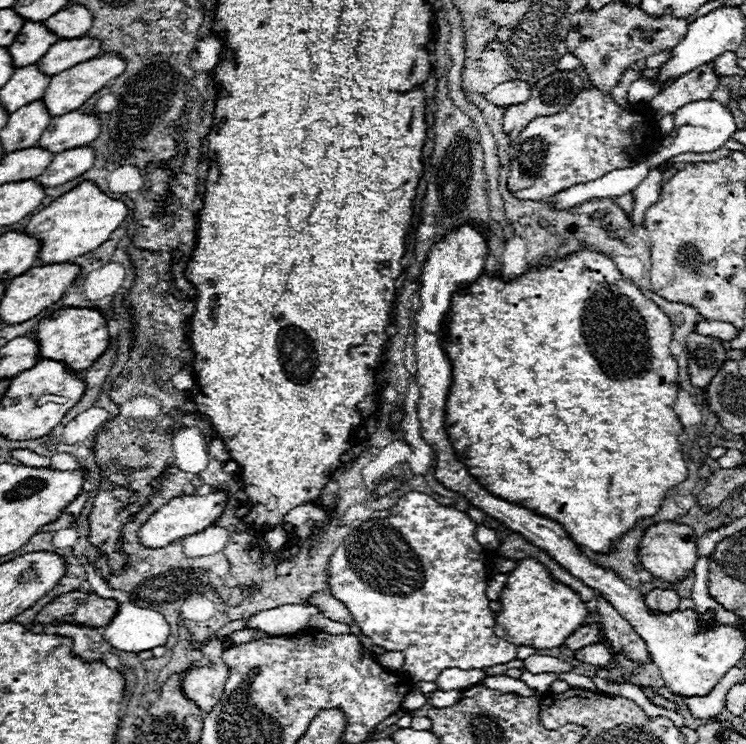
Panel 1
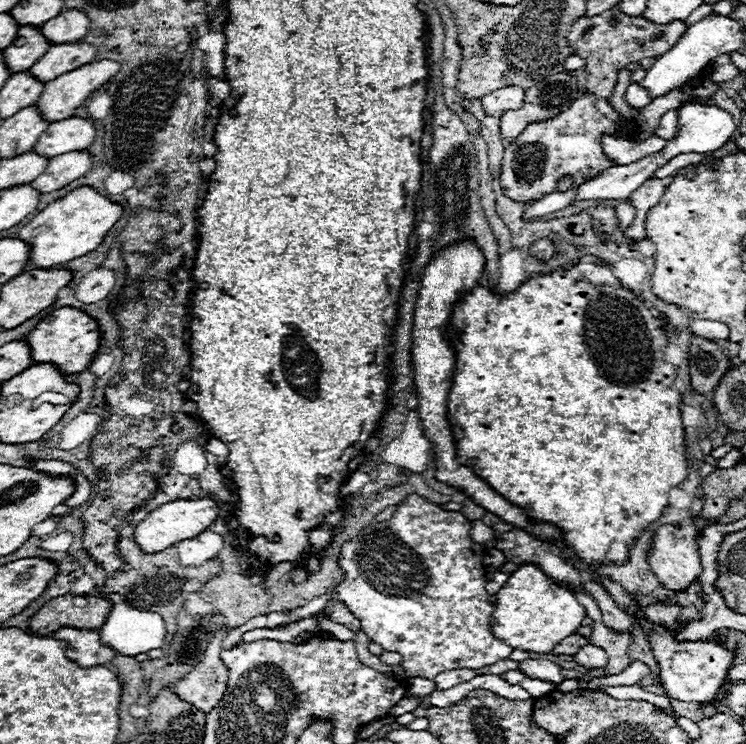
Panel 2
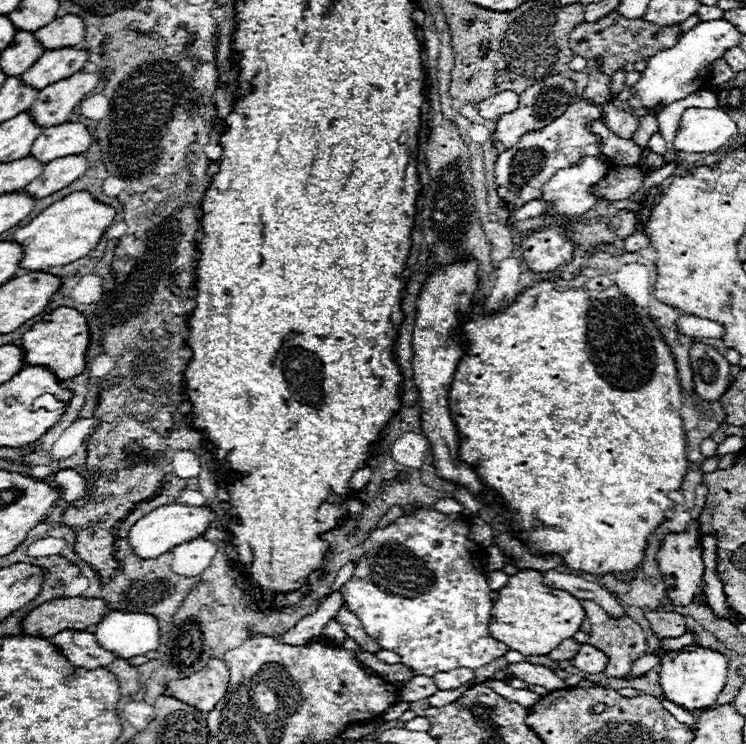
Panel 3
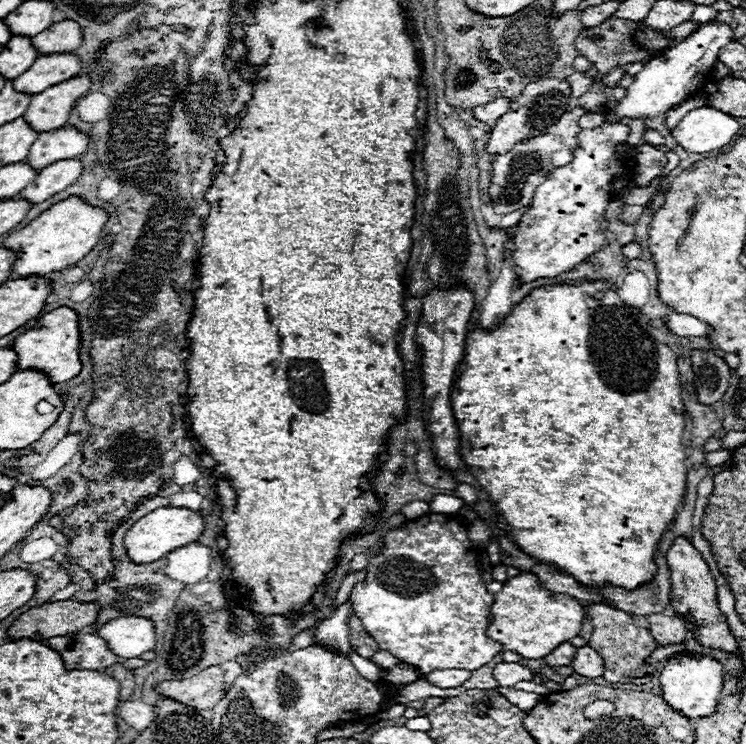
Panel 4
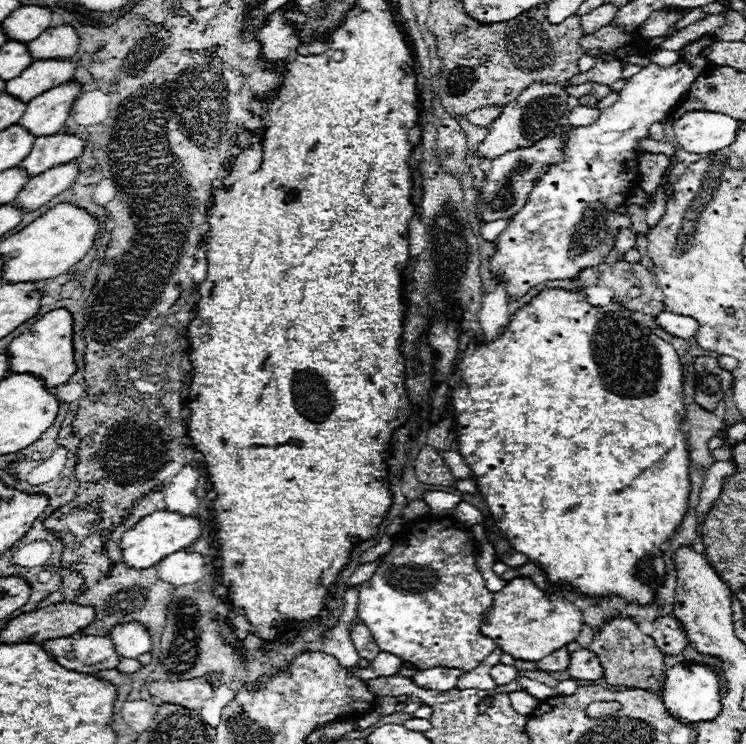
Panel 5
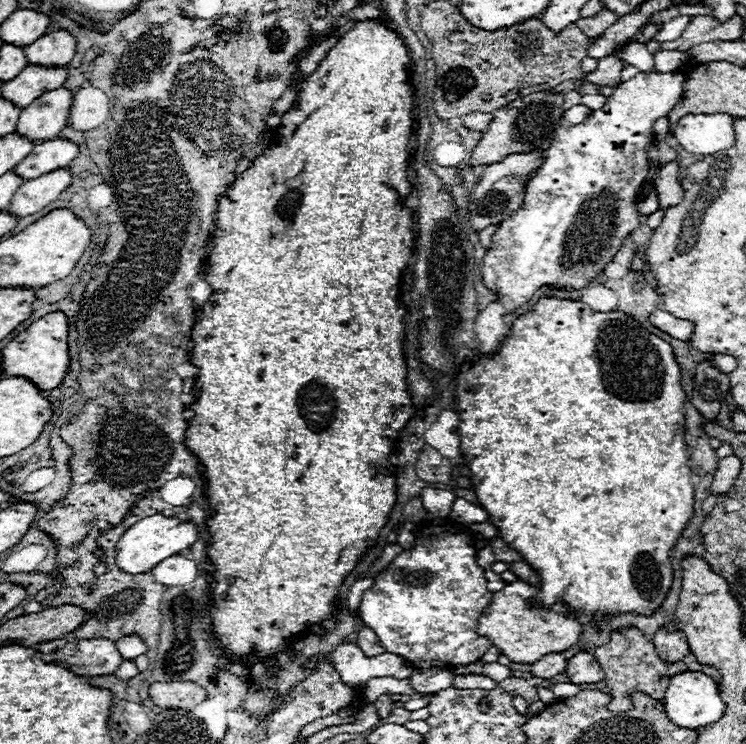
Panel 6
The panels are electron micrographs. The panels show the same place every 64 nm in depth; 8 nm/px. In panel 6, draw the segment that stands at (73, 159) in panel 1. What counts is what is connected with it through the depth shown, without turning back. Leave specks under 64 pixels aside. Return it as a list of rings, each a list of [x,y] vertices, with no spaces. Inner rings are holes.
[[[54,170],[46,176],[24,182],[12,196],[12,204],[8,212],[16,218],[24,218],[40,212],[44,206],[54,202],[60,192],[64,192],[72,184],[72,174],[68,170]]]

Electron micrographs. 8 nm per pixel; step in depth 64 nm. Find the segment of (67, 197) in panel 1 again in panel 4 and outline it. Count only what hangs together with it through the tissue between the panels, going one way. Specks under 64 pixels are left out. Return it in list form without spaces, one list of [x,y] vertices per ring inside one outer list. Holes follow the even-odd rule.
[[[70,196],[68,200],[50,206],[46,212],[42,212],[36,220],[32,220],[22,230],[12,232],[2,242],[2,246],[16,252],[12,272],[18,278],[48,276],[82,260],[100,240],[100,232],[106,222],[108,222],[108,214],[104,210],[86,204],[82,198]]]

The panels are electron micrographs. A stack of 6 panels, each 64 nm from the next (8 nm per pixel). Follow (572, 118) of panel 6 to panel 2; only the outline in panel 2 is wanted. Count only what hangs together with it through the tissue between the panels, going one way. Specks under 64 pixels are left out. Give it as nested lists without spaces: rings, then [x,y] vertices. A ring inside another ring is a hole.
[[[602,134],[602,150],[604,154],[614,160],[618,165],[627,165],[650,156],[654,152],[660,152],[666,146],[666,140],[660,136],[650,136],[646,142],[636,143],[626,138],[616,138],[610,134]]]

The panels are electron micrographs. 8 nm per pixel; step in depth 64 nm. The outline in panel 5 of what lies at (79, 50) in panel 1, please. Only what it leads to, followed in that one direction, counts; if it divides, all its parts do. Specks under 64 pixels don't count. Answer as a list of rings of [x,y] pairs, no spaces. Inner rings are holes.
[[[46,60],[46,64],[32,62],[20,76],[6,82],[6,92],[22,102],[30,102],[38,94],[68,82],[76,66],[70,60]]]

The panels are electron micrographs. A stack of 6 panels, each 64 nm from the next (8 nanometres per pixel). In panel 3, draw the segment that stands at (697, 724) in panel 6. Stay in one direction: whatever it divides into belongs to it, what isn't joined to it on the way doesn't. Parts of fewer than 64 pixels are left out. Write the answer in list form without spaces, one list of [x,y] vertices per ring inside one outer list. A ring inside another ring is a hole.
[[[686,646],[680,652],[668,652],[662,658],[660,664],[660,686],[664,696],[678,704],[684,710],[700,710],[700,708],[712,708],[718,694],[722,692],[726,684],[726,668],[728,660],[720,652],[698,648],[698,646]]]

